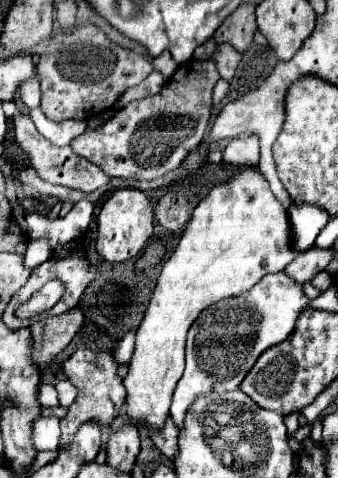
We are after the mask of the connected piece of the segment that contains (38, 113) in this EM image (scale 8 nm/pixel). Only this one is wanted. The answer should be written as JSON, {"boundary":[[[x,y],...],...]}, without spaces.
{"boundary":[[[27,107],[27,115],[31,115],[37,131],[53,145],[69,145],[75,137],[85,131],[85,121],[49,121],[41,107]]]}

